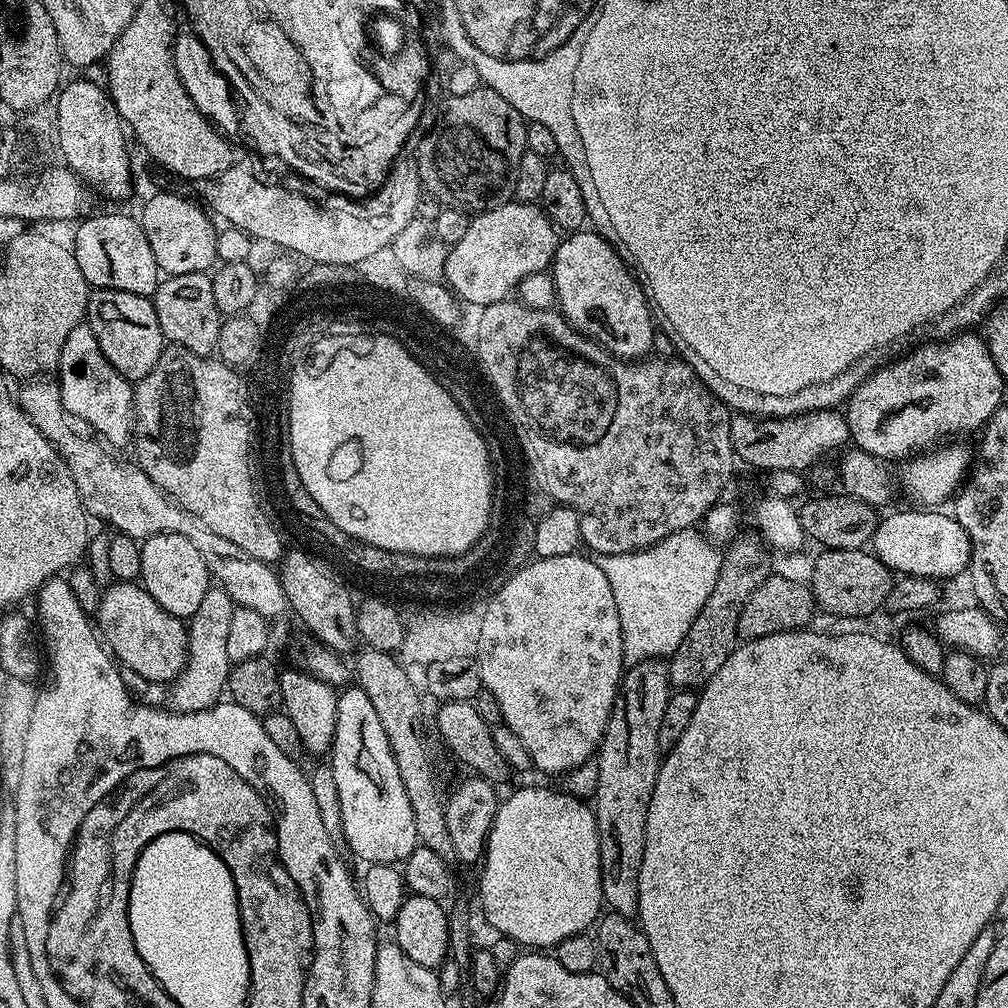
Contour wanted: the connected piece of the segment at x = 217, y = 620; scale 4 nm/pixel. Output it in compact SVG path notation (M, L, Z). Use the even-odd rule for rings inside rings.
M212 586L209 587L208 593L202 598L198 610L194 610L194 614L187 621L188 660L184 663L184 668L180 671L176 680L179 684L186 682L186 680L190 684L198 684L196 696L198 696L200 704L196 706L196 712L214 707L225 695L228 687L230 661L226 654L226 641L230 631L233 607L228 591L219 586Z

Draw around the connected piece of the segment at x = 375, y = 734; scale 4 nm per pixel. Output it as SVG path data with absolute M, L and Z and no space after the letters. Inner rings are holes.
M359 686L345 687L337 695L336 705L338 722L332 739L330 763L341 803L340 832L349 850L364 860L365 865L399 865L418 847L418 841L414 810L410 810L406 786L402 786L402 778L398 778L398 766L386 730L382 730L382 720Z

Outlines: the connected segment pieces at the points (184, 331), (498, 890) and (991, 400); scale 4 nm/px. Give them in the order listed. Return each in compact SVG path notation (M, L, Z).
M191 272L161 279L150 299L165 341L199 356L211 357L215 353L222 317L218 306L214 306L214 286L208 272Z
M520 788L513 796L508 796L499 801L499 808L489 830L488 844L485 846L480 869L480 908L488 919L492 928L500 931L501 937L507 938L517 945L528 950L552 950L558 942L571 936L585 933L596 921L603 909L603 896L601 894L601 858L600 839L597 834L595 811L581 797L572 796L566 790L555 792L552 788Z
M965 330L949 336L943 342L921 343L921 348L913 347L903 356L870 373L846 401L851 443L882 461L903 461L940 442L935 440L940 440L943 436L956 436L959 432L975 433L983 429L988 419L1001 407L1003 400L1000 399L1004 396L1006 381L998 374L994 358L990 358L987 339L983 335L975 336L976 334L975 331Z

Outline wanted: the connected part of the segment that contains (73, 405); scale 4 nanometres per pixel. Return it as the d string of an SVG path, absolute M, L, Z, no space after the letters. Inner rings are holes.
M86 322L74 326L63 343L58 383L65 413L77 421L85 420L97 432L93 432L97 437L112 445L120 444L127 436L129 439L133 435L133 381L120 376L118 370L106 362L106 354L102 354L102 346L98 346L98 338L94 338L94 330L90 330Z

